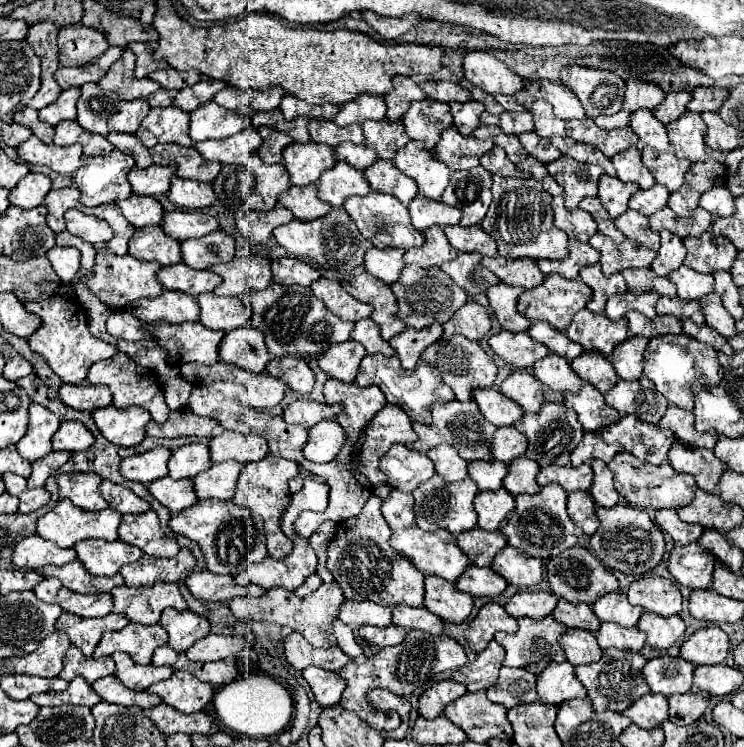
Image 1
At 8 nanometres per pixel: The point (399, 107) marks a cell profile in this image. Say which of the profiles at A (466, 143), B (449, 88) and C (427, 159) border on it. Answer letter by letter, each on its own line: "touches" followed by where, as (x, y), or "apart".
A: apart
B: touches (422, 90)
C: apart

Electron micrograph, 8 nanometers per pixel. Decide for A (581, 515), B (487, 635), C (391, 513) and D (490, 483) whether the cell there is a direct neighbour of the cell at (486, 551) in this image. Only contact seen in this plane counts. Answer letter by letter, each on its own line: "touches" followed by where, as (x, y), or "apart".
A: apart
B: apart
C: touches (462, 550)
D: apart

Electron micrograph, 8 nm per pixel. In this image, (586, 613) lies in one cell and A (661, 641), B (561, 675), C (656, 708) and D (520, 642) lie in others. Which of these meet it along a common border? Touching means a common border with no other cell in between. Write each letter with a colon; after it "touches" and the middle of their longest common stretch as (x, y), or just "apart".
A: apart
B: apart
C: apart
D: touches (559, 621)

